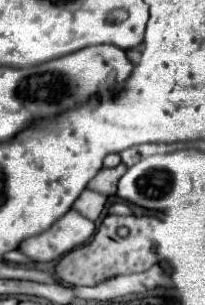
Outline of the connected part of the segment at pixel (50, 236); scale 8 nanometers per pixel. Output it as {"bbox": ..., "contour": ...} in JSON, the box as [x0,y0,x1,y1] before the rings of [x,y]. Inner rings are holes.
{"bbox":[19,209,95,263],"contour":[[[71,209],[67,215],[63,215],[57,223],[53,223],[47,231],[41,235],[25,239],[19,249],[29,255],[37,263],[47,263],[63,257],[71,249],[83,245],[93,235],[95,225],[93,221],[79,215],[75,209]]]}

